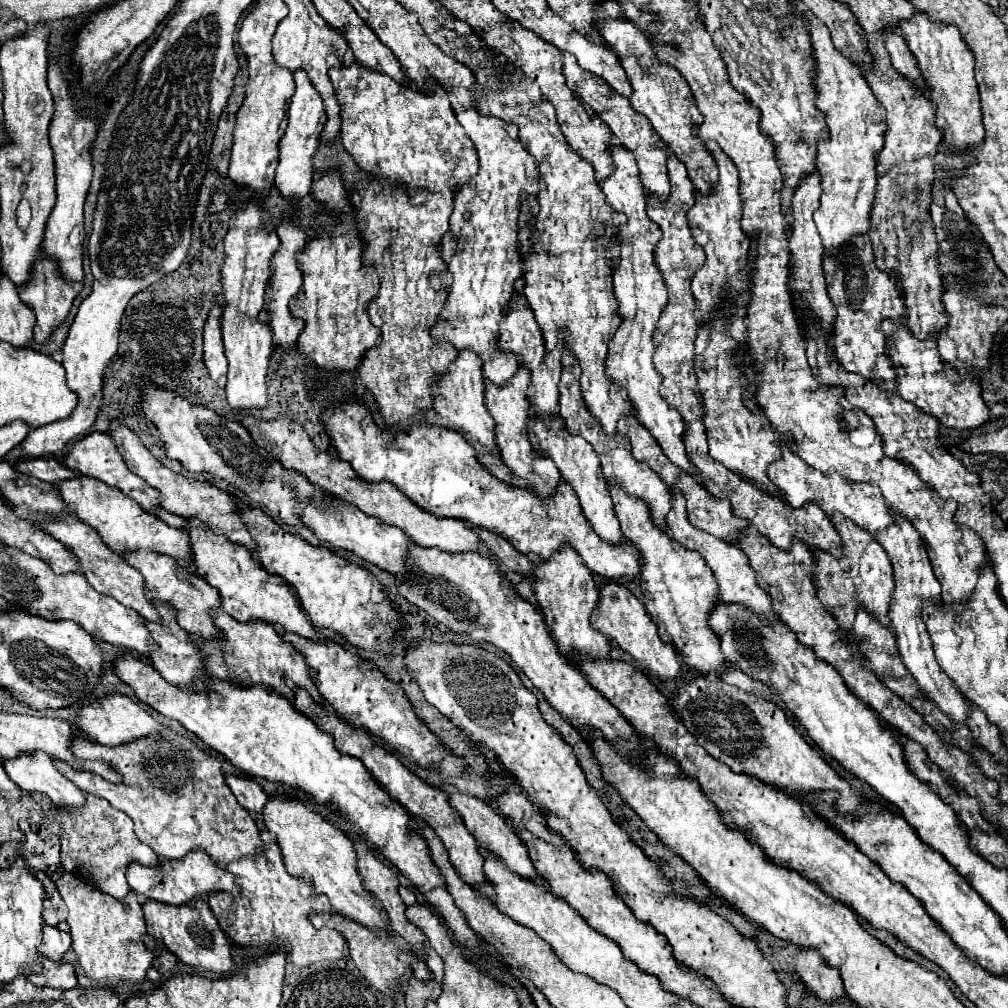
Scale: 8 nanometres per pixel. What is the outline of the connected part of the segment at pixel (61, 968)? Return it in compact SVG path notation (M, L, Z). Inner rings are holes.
M58 964L56 968L44 968L42 974L30 974L28 976L34 986L48 986L48 988L58 988L58 990L70 990L76 988L76 974L72 964Z

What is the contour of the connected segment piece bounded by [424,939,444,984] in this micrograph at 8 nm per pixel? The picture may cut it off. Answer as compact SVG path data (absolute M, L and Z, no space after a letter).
M428 939L425 941L424 946L427 954L425 958L426 964L433 973L434 980L441 984L444 978L444 963L440 956L432 949Z

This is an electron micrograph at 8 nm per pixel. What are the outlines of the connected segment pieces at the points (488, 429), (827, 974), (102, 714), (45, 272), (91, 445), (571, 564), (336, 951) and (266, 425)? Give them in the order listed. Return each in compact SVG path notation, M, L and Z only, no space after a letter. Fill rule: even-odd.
M464 350L458 354L458 358L450 364L448 372L442 376L440 384L434 388L434 410L440 418L448 420L450 426L458 426L460 432L476 438L482 448L496 450L496 424L490 416L490 412L484 406L484 378L482 378L482 360L470 352Z
M800 950L796 956L796 972L806 988L814 992L816 998L822 998L822 1002L834 1004L838 998L846 998L840 972L828 966L816 950Z
M108 694L104 700L94 700L86 706L82 706L76 716L76 724L80 724L80 728L86 734L90 734L90 738L94 738L98 744L108 746L108 748L130 744L138 738L146 738L146 736L162 730L162 724L158 720L154 720L134 700L130 700L128 696L120 696L120 694Z
M40 252L38 254L38 262L34 266L32 280L18 292L20 292L20 298L24 300L24 304L28 304L34 310L34 314L36 314L34 342L36 344L44 344L44 342L48 342L52 332L56 332L56 328L66 320L74 298L82 292L82 284L68 284L66 280L62 280L58 270L56 270L56 264Z
M92 432L92 434L88 434L86 438L78 440L78 442L74 444L74 448L70 450L70 454L66 456L66 462L64 462L64 464L66 464L70 470L76 470L76 472L80 472L80 474L84 474L84 476L92 476L92 478L98 478L98 480L102 480L102 482L106 482L106 484L110 484L110 486L116 486L116 488L122 490L126 496L134 498L134 500L142 506L142 510L146 510L146 512L152 512L154 508L160 508L160 504L158 504L158 492L154 492L154 488L150 488L142 478L134 476L134 474L126 468L126 464L124 464L124 460L122 460L120 452L116 450L116 444L112 442L112 436L108 436L108 434Z
M560 548L552 558L542 560L536 568L536 584L534 584L536 600L544 614L546 626L558 646L558 650L572 658L572 652L586 658L608 658L612 652L612 644L590 626L590 616L600 604L600 592L592 580L592 572L582 564L580 556L570 548Z
M262 832L262 840L266 842L264 854L242 858L226 866L226 870L236 876L236 882L242 888L240 896L230 896L226 892L208 896L210 910L214 912L224 934L238 946L260 950L274 950L274 946L266 946L264 942L290 942L290 960L298 968L316 964L316 958L323 958L319 962L337 962L347 957L348 946L339 932L330 932L328 928L316 930L308 920L310 912L330 910L328 898L316 894L308 880L290 876L286 872L280 848L270 832Z
M246 416L242 420L242 424L250 430L254 442L264 448L266 452L270 452L272 456L276 456L284 468L292 468L300 474L304 474L314 486L318 484L324 492L332 494L334 498L342 500L342 502L348 502L348 504L356 504L364 514L368 516L374 516L390 526L398 526L402 528L408 538L412 538L414 544L422 546L422 548L440 548L440 550L446 550L450 554L458 554L458 552L478 552L482 556L490 556L494 558L494 554L490 552L490 548L486 548L486 544L482 544L478 540L478 534L468 528L462 520L454 520L454 518L436 518L428 512L424 512L420 506L416 506L408 496L404 496L394 484L390 482L364 482L348 462L340 460L334 452L320 452L310 436L304 432L304 428L286 418L286 416L280 416L278 420L270 420L270 422L264 422L264 420L256 420L252 416Z

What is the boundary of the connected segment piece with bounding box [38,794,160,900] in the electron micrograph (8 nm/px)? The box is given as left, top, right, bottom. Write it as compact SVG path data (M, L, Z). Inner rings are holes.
M86 794L86 806L82 810L50 812L50 816L40 822L38 836L42 840L58 836L62 842L62 868L118 900L126 898L130 892L130 886L126 882L126 868L130 862L160 868L158 856L152 852L152 848L142 844L134 834L132 820L124 812L112 808L104 798L96 798L92 794Z

